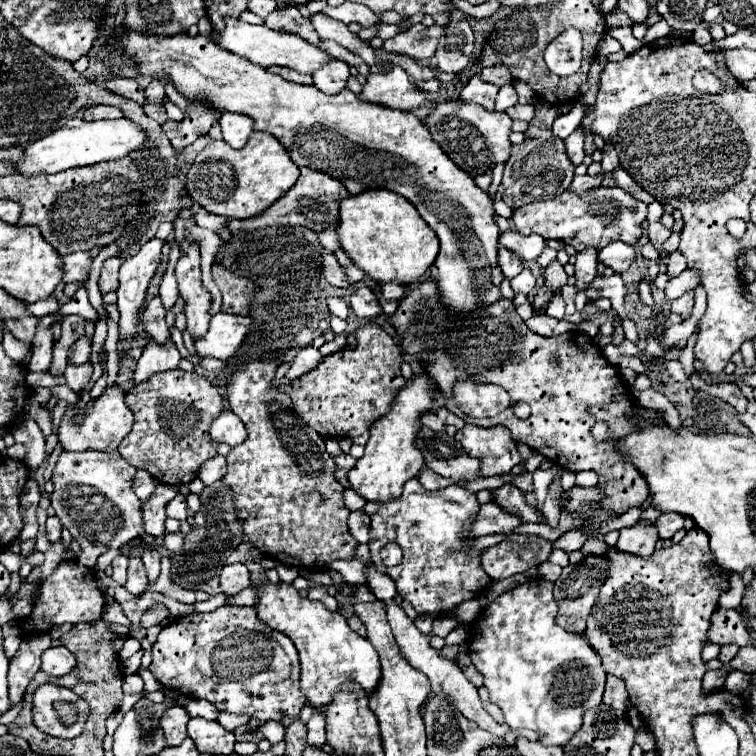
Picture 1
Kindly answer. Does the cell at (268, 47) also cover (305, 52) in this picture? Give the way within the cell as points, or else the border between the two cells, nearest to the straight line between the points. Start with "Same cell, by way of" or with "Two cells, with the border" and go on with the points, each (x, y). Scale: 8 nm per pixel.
Same cell, by way of (286, 53)

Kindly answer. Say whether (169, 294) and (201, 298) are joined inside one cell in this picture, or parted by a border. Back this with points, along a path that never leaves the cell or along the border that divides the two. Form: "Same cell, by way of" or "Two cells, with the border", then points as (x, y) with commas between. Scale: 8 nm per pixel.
Two cells, with the border (179, 247), (181, 258), (177, 261), (177, 266), (175, 267), (175, 277), (177, 277), (181, 296)

